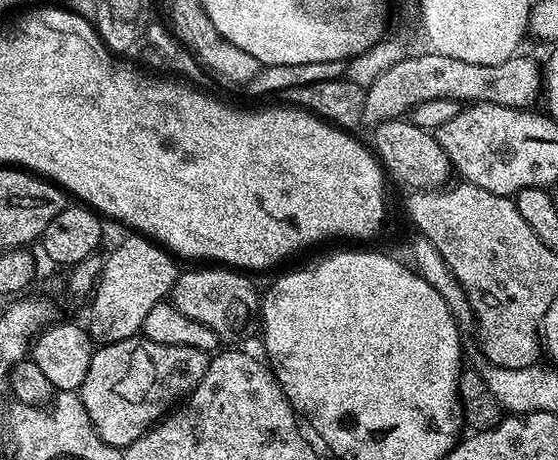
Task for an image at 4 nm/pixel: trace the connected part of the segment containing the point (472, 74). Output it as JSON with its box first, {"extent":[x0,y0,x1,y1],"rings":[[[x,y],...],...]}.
{"extent":[363,52,542,127],"rings":[[[425,52],[404,58],[365,89],[363,121],[369,127],[403,119],[426,100],[454,100],[461,104],[489,102],[515,110],[535,107],[542,94],[542,66],[532,58],[515,56],[500,64],[468,64],[453,57]]]}

